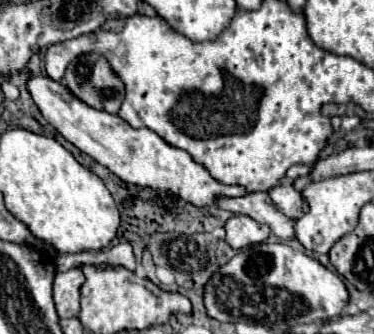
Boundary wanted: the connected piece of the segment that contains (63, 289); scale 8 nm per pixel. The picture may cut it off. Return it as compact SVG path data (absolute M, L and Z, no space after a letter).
M71 268L67 272L57 272L53 282L53 300L59 318L73 318L79 314L79 288L83 284L83 272Z

